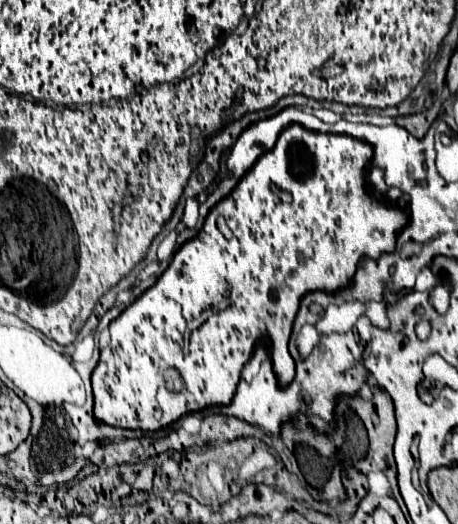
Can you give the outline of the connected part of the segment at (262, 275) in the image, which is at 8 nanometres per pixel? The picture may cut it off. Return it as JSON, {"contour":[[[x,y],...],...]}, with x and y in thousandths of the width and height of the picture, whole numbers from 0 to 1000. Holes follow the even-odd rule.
{"contour":[[[655,239],[620,246],[598,284],[576,292],[520,345],[515,361],[459,403],[432,452],[384,479],[345,540],[240,616],[240,658],[218,670],[218,689],[201,712],[210,800],[266,819],[341,823],[402,788],[437,784],[454,773],[498,773],[528,700],[568,651],[598,658],[598,708],[607,708],[607,727],[629,735],[642,723],[629,647],[659,563],[672,555],[725,559],[738,548],[755,548],[790,487],[825,494],[825,487],[860,479],[860,448],[869,448],[869,433],[891,418],[873,395],[847,395],[852,387],[808,376],[795,353],[799,307],[808,307],[808,277],[764,258],[703,258]],[[480,410],[515,456],[493,456],[476,441],[472,418]],[[419,613],[432,624],[415,635],[410,677],[402,677],[402,635]],[[367,700],[393,708],[406,735],[402,746],[362,742],[358,708]]]}

